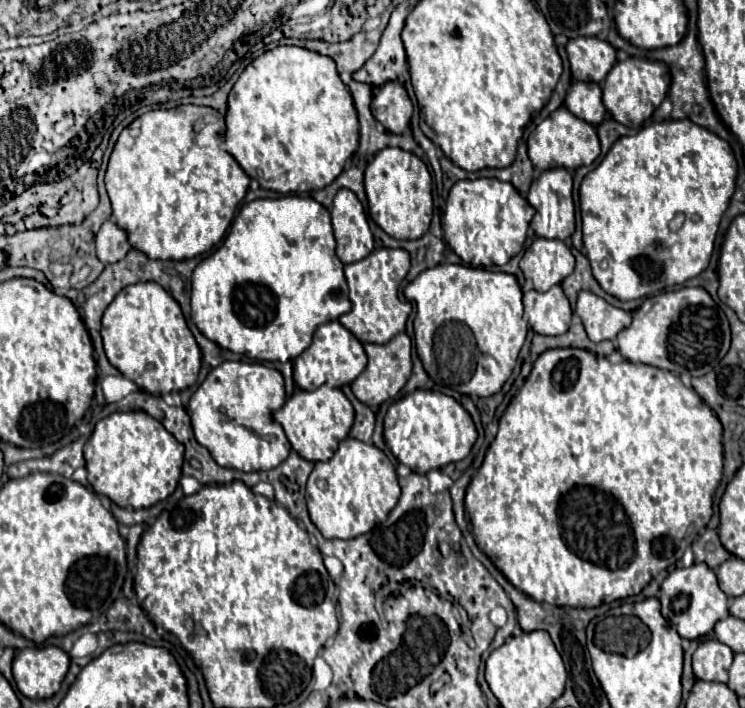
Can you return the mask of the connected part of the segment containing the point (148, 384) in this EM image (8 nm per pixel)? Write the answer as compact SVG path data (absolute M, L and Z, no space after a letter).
M136 283L124 287L116 299L108 305L102 317L102 339L108 361L130 381L134 381L142 391L152 395L164 395L170 391L182 391L198 381L200 373L200 347L190 333L186 319L180 311L176 299L158 283Z

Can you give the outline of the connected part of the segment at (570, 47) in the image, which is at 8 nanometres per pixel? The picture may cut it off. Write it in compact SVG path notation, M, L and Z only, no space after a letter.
M576 37L566 45L574 81L604 81L616 63L616 49L598 37Z

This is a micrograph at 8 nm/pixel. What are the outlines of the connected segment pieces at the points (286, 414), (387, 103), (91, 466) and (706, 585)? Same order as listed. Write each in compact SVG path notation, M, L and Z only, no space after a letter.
M322 385L316 391L296 391L276 413L276 421L284 427L292 449L302 459L318 463L328 461L336 453L338 443L348 437L354 421L354 409L340 389Z
M386 83L376 89L372 115L390 133L404 133L412 117L412 101L400 83Z
M116 411L102 421L96 423L92 437L84 445L84 459L86 459L86 471L88 471L88 483L98 495L106 495L110 501L114 501L118 507L134 507L144 509L152 507L158 501L166 499L170 493L174 493L180 471L182 471L182 457L184 457L184 445L180 445L172 433L164 429L160 421L150 417L144 411Z
M694 563L688 569L674 569L662 583L660 595L662 613L664 617L676 627L680 637L684 639L698 639L710 633L716 621L728 617L728 597L718 587L714 571L706 563Z

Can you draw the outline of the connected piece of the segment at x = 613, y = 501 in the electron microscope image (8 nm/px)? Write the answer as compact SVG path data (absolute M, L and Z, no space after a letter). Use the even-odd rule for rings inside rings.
M550 349L536 359L530 377L500 417L498 435L488 447L482 467L466 489L466 517L472 525L472 533L480 551L490 557L490 561L512 585L516 585L516 589L528 593L528 597L534 601L558 607L598 607L602 603L638 595L652 581L652 567L658 567L658 571L666 570L682 559L698 531L706 527L712 517L712 495L722 479L723 458L720 419L694 389L682 385L678 375L644 363L610 363L606 357L584 349ZM664 549L674 549L674 556L666 558Z

